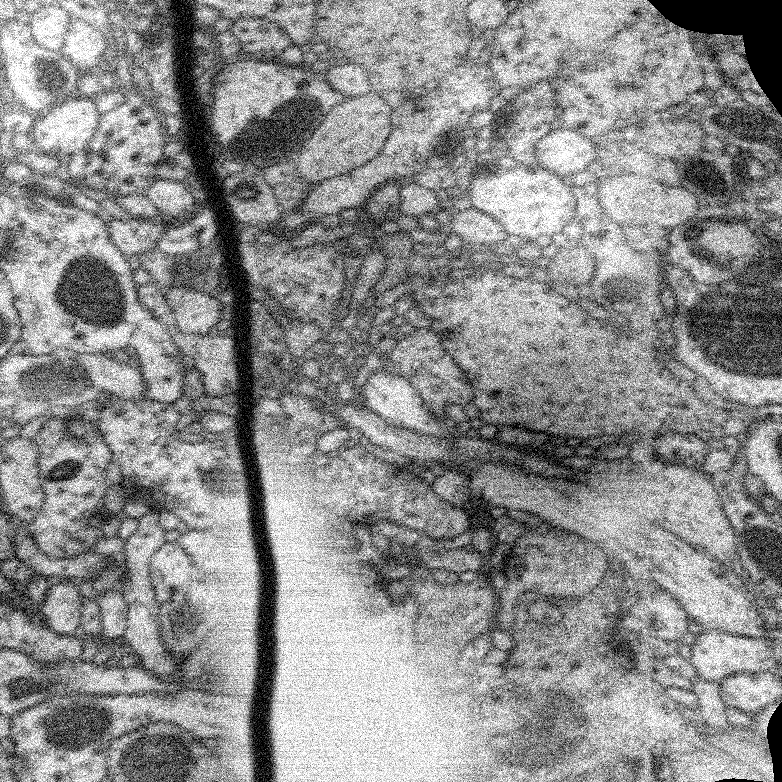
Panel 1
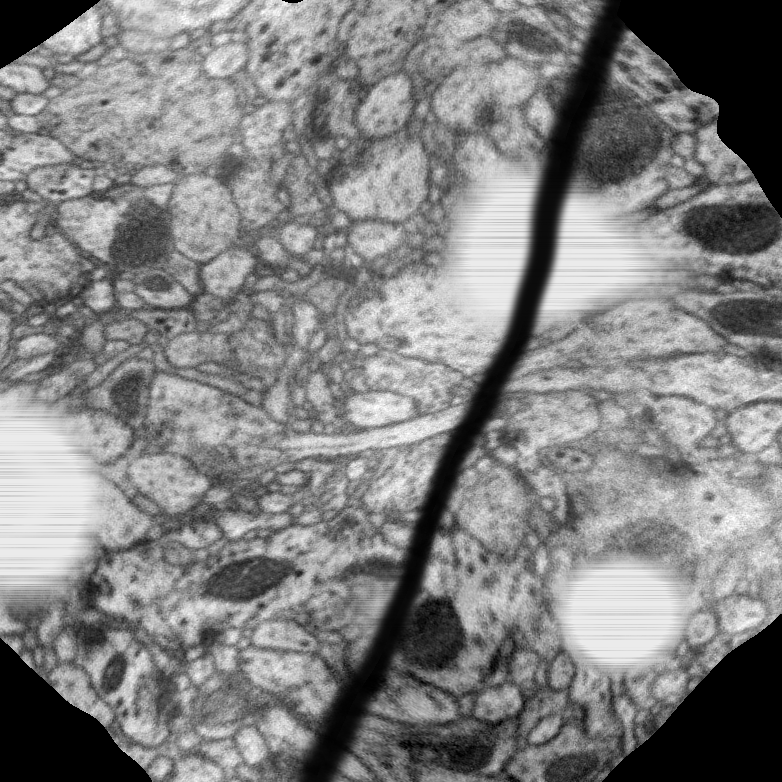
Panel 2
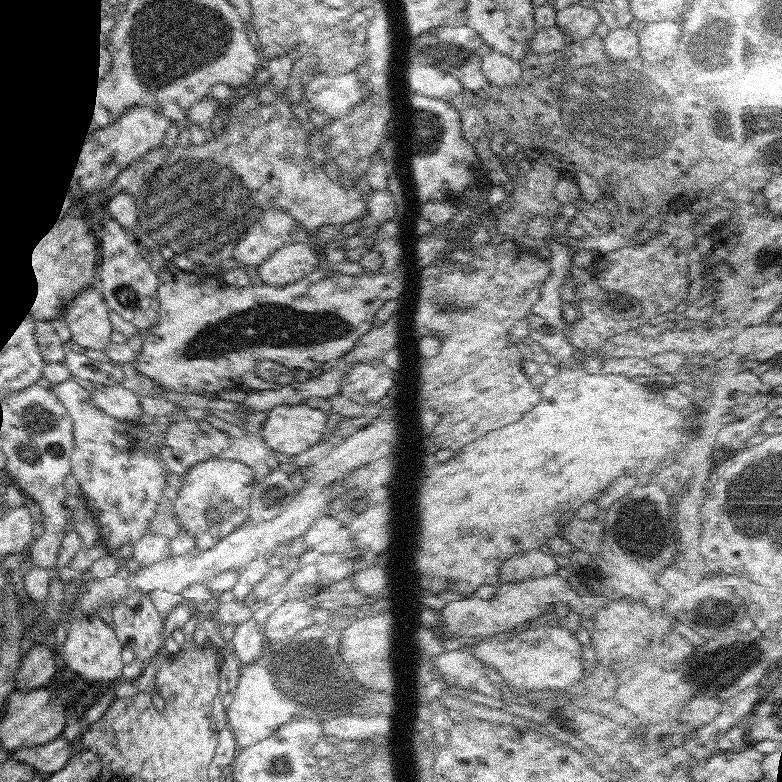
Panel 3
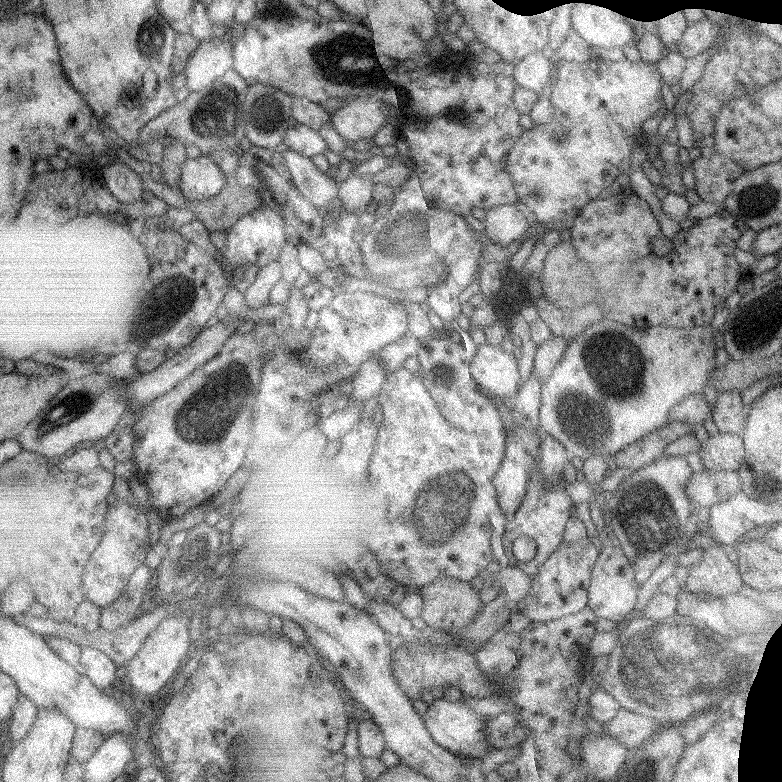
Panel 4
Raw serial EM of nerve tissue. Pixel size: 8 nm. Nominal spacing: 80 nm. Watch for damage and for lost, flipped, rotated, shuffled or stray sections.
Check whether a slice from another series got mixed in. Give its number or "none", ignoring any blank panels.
4

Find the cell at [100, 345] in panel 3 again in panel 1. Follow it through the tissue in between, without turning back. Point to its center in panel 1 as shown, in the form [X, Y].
[22, 497]

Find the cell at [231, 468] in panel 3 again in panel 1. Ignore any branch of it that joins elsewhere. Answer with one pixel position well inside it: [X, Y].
[197, 313]

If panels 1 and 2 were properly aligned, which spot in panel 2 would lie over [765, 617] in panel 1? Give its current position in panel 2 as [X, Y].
[773, 370]

